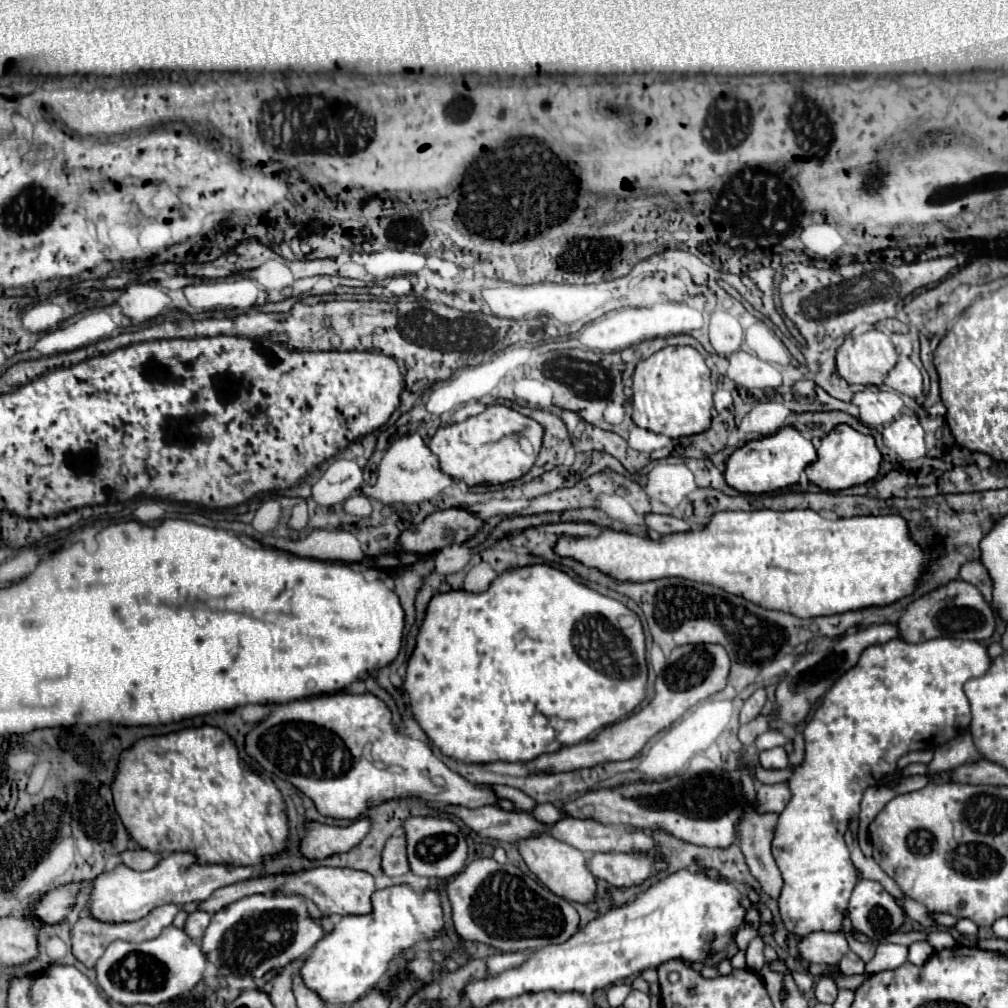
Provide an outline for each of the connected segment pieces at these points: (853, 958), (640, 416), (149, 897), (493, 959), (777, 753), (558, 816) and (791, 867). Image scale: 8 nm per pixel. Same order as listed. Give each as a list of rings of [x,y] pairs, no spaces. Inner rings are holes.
[[[848,952],[848,954],[840,960],[838,968],[840,968],[840,972],[846,974],[846,976],[852,976],[852,974],[864,974],[864,962],[862,962],[860,956],[854,954],[854,952]]]
[[[668,346],[638,362],[632,382],[632,420],[636,426],[668,438],[684,438],[708,430],[712,416],[710,368],[692,346]]]
[[[172,852],[158,866],[146,872],[136,872],[124,864],[108,874],[100,874],[88,892],[88,910],[94,918],[106,922],[130,922],[144,918],[150,910],[162,904],[204,902],[214,890],[244,882],[256,876],[262,866],[226,866],[226,864],[198,864],[192,852]]]
[[[510,952],[510,954],[494,954],[486,960],[486,968],[490,974],[504,972],[508,968],[514,968],[526,960],[526,952]]]
[[[782,746],[762,750],[758,758],[760,758],[760,764],[764,768],[786,768],[788,766],[788,754],[786,754],[786,750]]]
[[[538,804],[534,810],[534,818],[544,824],[552,824],[552,822],[560,822],[568,818],[568,814],[564,814],[564,810],[556,804]]]
[[[892,638],[880,646],[868,646],[858,664],[844,672],[824,694],[812,720],[804,728],[806,754],[804,762],[788,780],[792,798],[778,818],[772,840],[772,854],[782,872],[784,888],[778,898],[784,928],[802,938],[816,930],[840,932],[848,898],[858,882],[856,868],[844,842],[844,832],[852,816],[860,812],[862,792],[884,782],[896,770],[900,756],[912,750],[934,750],[960,736],[970,728],[970,704],[962,686],[970,678],[984,676],[992,664],[986,646],[958,638],[936,638],[922,644],[908,644]]]

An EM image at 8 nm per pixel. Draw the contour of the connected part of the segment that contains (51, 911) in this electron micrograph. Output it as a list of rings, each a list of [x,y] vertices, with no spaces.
[[[68,884],[62,888],[56,888],[52,892],[48,892],[42,902],[34,908],[32,916],[38,916],[40,920],[54,924],[60,922],[62,918],[66,918],[70,914],[70,908],[76,906],[76,898],[78,898],[78,884]]]

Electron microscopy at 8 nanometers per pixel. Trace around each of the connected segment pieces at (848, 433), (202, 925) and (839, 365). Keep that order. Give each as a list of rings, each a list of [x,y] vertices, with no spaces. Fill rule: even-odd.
[[[838,424],[822,438],[820,448],[818,448],[818,460],[806,468],[806,474],[808,474],[808,480],[812,484],[820,486],[822,490],[838,492],[838,490],[844,490],[844,488],[850,488],[856,484],[864,484],[864,482],[876,478],[880,460],[882,460],[880,450],[876,448],[876,442],[870,434],[866,436],[846,424]]]
[[[196,910],[196,912],[188,914],[188,920],[186,920],[184,930],[190,934],[190,938],[192,938],[194,942],[200,942],[200,940],[202,940],[204,930],[206,930],[208,924],[210,924],[210,918],[212,918],[212,914],[208,914],[208,912],[204,912],[204,910]]]
[[[870,330],[858,336],[846,336],[842,346],[836,352],[836,370],[848,384],[864,384],[864,386],[880,386],[886,374],[894,368],[898,360],[898,352],[890,338],[880,330]]]

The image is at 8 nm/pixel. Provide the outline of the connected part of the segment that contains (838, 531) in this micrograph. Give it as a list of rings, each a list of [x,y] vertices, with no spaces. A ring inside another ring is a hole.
[[[750,510],[750,512],[716,512],[706,528],[668,534],[660,540],[640,538],[606,528],[598,538],[562,536],[556,544],[558,556],[570,556],[586,566],[594,566],[618,582],[648,582],[666,576],[682,576],[694,582],[718,586],[730,594],[742,596],[762,608],[780,610],[798,618],[830,616],[870,606],[886,606],[910,596],[924,576],[926,568],[942,558],[944,544],[938,538],[932,546],[922,548],[914,542],[908,520],[900,514],[886,516],[852,516],[828,520],[814,510]]]

